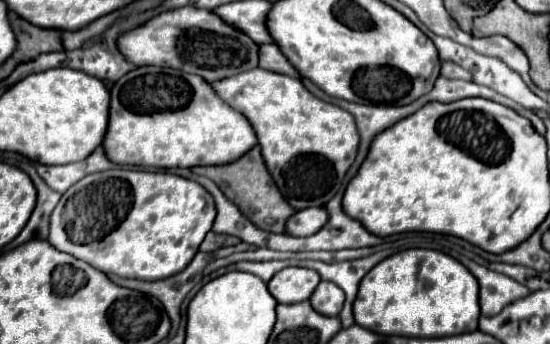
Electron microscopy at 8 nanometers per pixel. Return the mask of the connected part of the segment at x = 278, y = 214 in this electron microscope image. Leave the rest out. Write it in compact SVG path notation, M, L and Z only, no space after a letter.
M254 146L252 150L248 150L244 156L240 156L238 160L234 160L230 164L196 166L194 172L200 176L206 176L206 178L212 178L212 182L216 182L220 186L220 190L226 194L226 198L232 198L232 202L236 202L236 206L240 206L242 214L264 230L284 232L284 222L288 220L288 216L294 214L294 210L288 206L288 202L284 202L280 190L276 190L276 184L272 182L268 170L264 166L260 146Z

